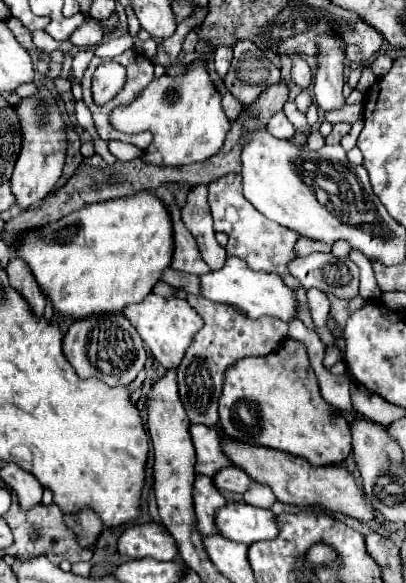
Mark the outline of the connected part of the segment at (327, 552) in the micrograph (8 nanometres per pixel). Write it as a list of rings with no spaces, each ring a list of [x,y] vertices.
[[[314,545],[306,555],[306,563],[308,565],[334,565],[334,563],[338,563],[338,557],[336,557],[336,553],[332,553],[330,547]]]

